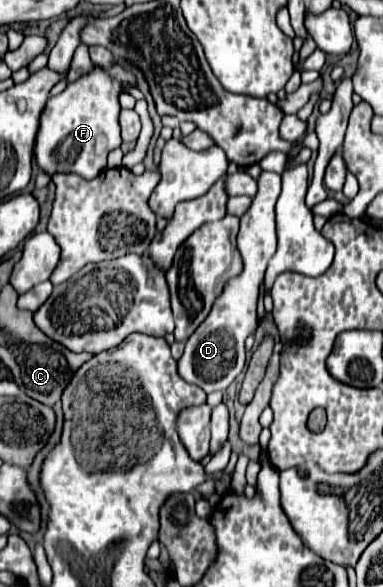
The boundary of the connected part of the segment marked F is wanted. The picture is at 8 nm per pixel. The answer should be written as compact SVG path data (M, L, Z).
M119 64L107 70L95 66L91 74L67 84L59 96L47 100L33 144L33 158L41 172L49 176L61 172L95 178L103 168L107 168L107 154L121 146L117 96L123 82L135 84L133 76L127 74Z

